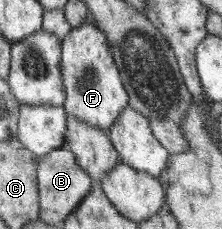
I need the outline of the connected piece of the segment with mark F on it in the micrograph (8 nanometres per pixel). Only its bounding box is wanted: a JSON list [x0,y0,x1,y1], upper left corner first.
[62,23,129,132]

